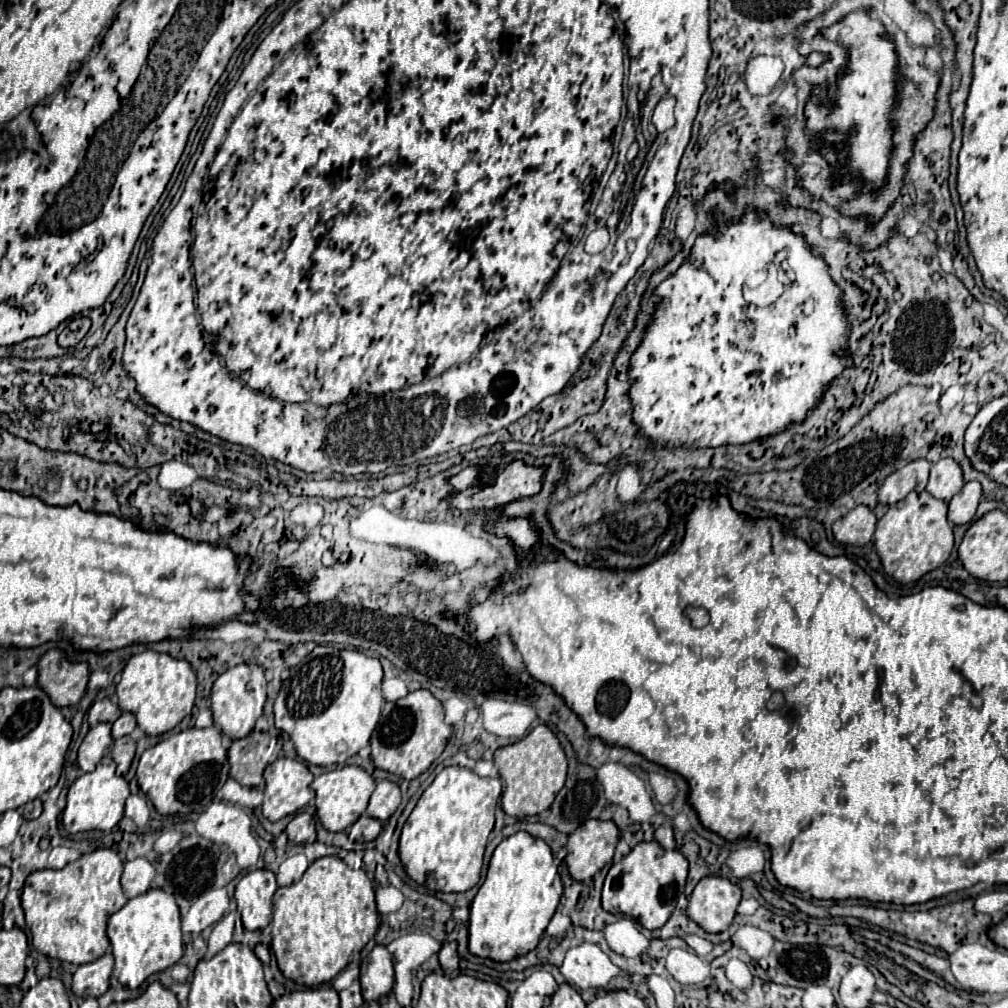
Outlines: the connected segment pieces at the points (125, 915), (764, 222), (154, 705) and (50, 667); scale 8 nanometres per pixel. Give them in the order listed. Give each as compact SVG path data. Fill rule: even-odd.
M148 889L130 899L108 919L108 939L114 951L114 977L128 989L138 989L150 975L172 967L184 955L180 911L174 895L162 889Z
M746 209L738 221L720 221L716 227L714 235L700 235L694 241L694 247L690 251L690 257L678 267L678 271L674 275L670 275L668 279L664 279L656 289L654 295L658 295L658 303L656 303L656 311L652 315L652 321L646 329L646 335L640 343L640 347L632 353L632 363L628 369L628 379L632 379L628 395L630 395L630 403L632 403L632 423L638 427L638 435L646 437L652 447L684 447L684 449L702 449L702 447L720 447L726 443L752 443L752 441L764 441L768 437L772 437L772 433L776 435L778 431L786 431L792 423L802 423L804 415L808 411L812 411L812 407L816 407L816 403L820 403L820 399L824 397L824 391L828 391L832 379L836 379L846 367L852 367L852 357L842 353L848 349L848 331L850 331L850 321L848 321L848 313L842 307L842 291L840 287L832 281L830 271L826 261L820 255L814 255L812 249L806 245L804 235L796 235L792 231L790 225L784 227L776 227L768 213L758 211L758 209ZM782 255L792 261L794 273L796 273L796 285L792 285L792 289L786 289L780 297L780 311L778 311L778 301L768 305L768 307L756 307L752 303L748 303L742 295L742 289L748 285L752 287L754 283L760 283L764 279L764 267L768 261L780 265L782 263Z
M142 651L132 655L116 685L118 705L136 717L138 727L148 735L162 735L174 729L186 715L190 715L196 697L196 673L188 661L172 659L166 653Z
M50 649L38 661L38 687L48 693L56 707L76 705L84 693L86 679L88 679L88 665L86 663L70 663L60 649Z

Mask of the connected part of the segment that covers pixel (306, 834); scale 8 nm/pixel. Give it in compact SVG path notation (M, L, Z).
M298 813L286 827L290 843L314 843L316 841L316 821L310 813Z

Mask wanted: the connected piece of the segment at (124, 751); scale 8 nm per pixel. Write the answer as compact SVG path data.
M120 737L114 741L114 747L112 747L112 759L116 761L116 773L118 775L124 775L130 765L132 765L132 759L134 759L134 751L136 751L136 743L132 741L132 737Z

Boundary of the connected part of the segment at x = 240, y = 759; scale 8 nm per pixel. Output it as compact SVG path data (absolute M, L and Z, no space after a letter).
M250 733L244 739L238 739L228 749L230 761L230 777L236 779L240 785L264 789L264 769L272 763L272 737L268 733Z

